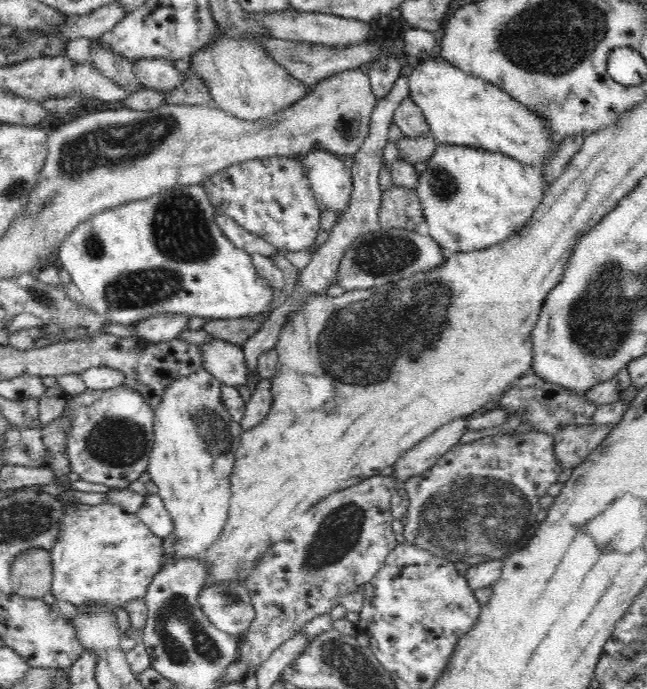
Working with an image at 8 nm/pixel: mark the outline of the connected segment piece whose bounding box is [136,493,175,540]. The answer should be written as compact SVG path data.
M158 493L145 495L144 506L136 514L152 534L162 540L170 536L175 529L175 522Z

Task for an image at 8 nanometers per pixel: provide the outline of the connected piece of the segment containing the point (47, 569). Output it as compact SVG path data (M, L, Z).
M28 550L12 562L11 568L10 579L15 594L42 600L51 592L53 564L48 550Z

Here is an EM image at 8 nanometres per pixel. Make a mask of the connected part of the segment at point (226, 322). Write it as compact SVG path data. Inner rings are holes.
M276 298L277 302L274 302L271 305L271 308L262 315L252 316L252 318L226 318L226 319L211 319L207 320L203 325L203 330L207 332L208 335L211 335L213 338L222 339L232 344L237 344L243 346L243 344L263 325L263 322L267 319L267 316L270 315L272 310L276 310L280 305L281 301Z

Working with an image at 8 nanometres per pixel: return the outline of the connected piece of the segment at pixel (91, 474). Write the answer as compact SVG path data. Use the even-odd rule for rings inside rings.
M122 385L108 390L86 389L79 395L63 394L66 417L70 417L72 428L68 430L66 453L70 470L76 472L82 480L105 484L114 489L128 489L131 482L138 480L143 472L147 472L149 454L153 449L155 436L153 433L152 407L142 395L128 386Z

